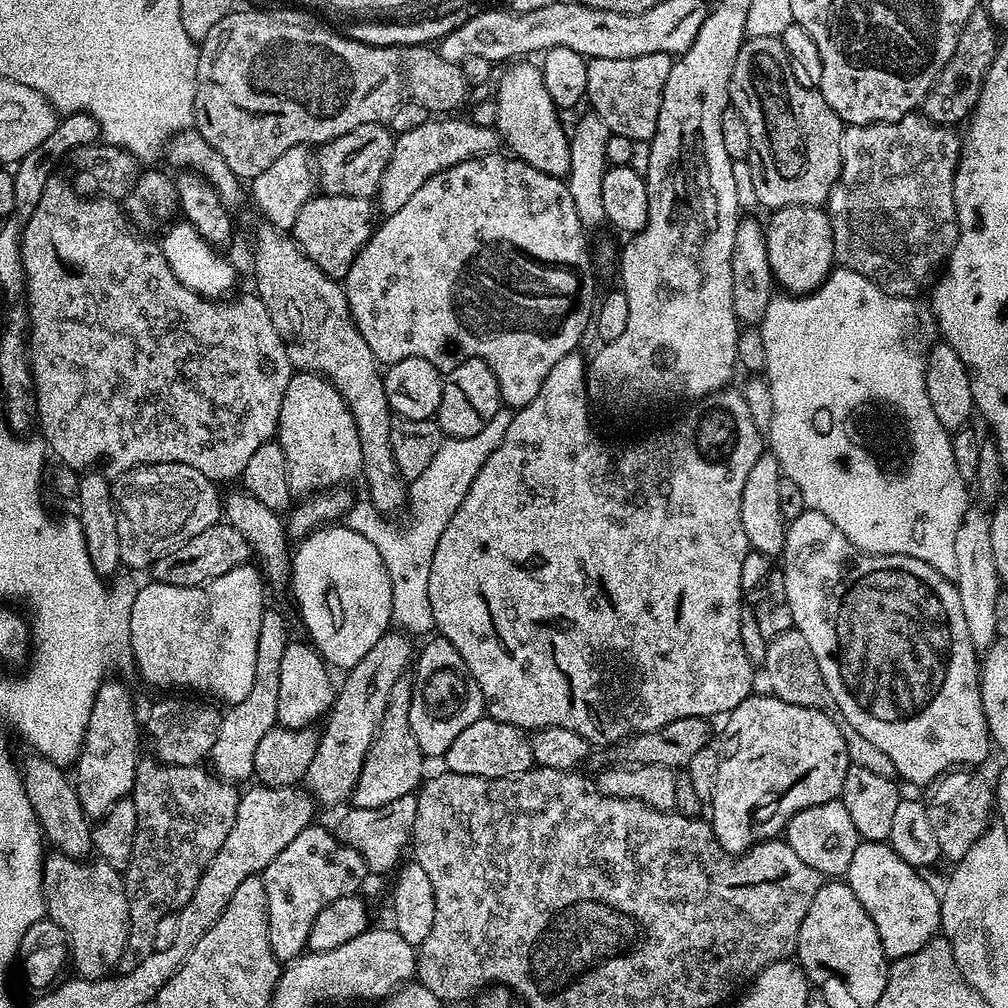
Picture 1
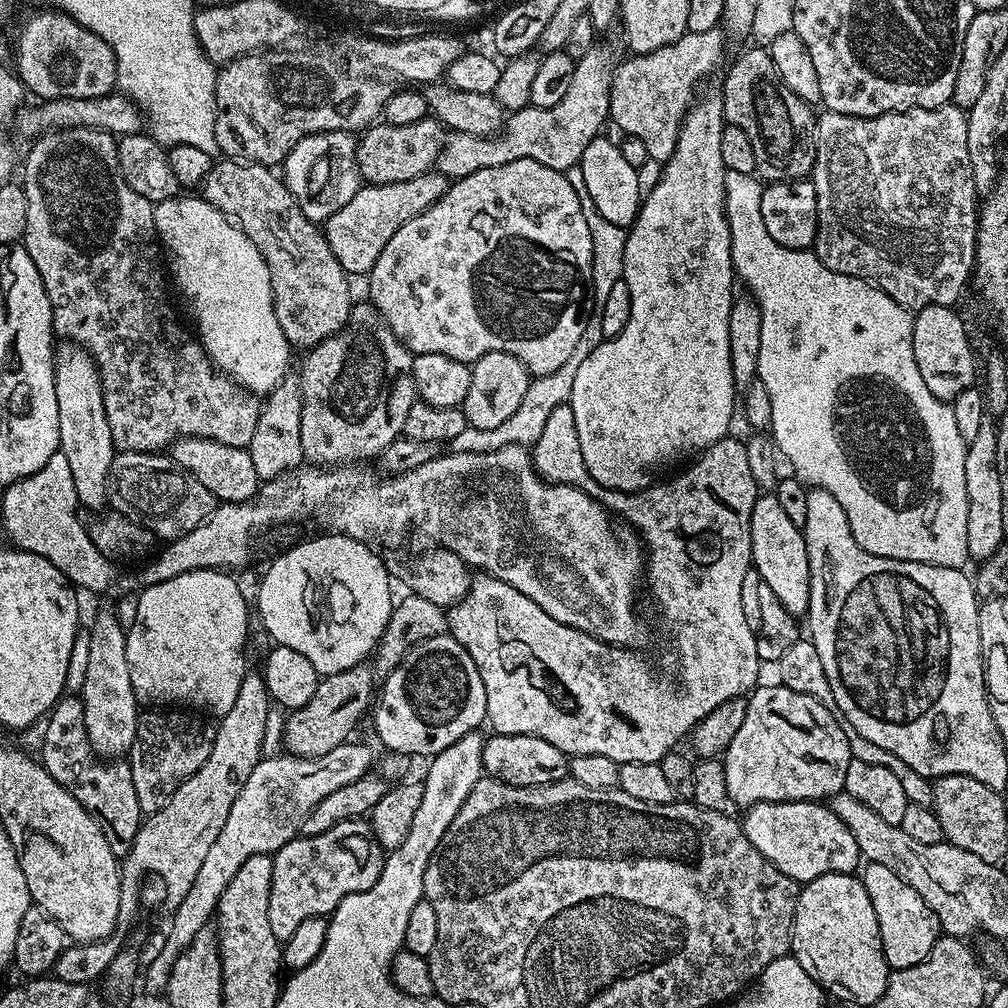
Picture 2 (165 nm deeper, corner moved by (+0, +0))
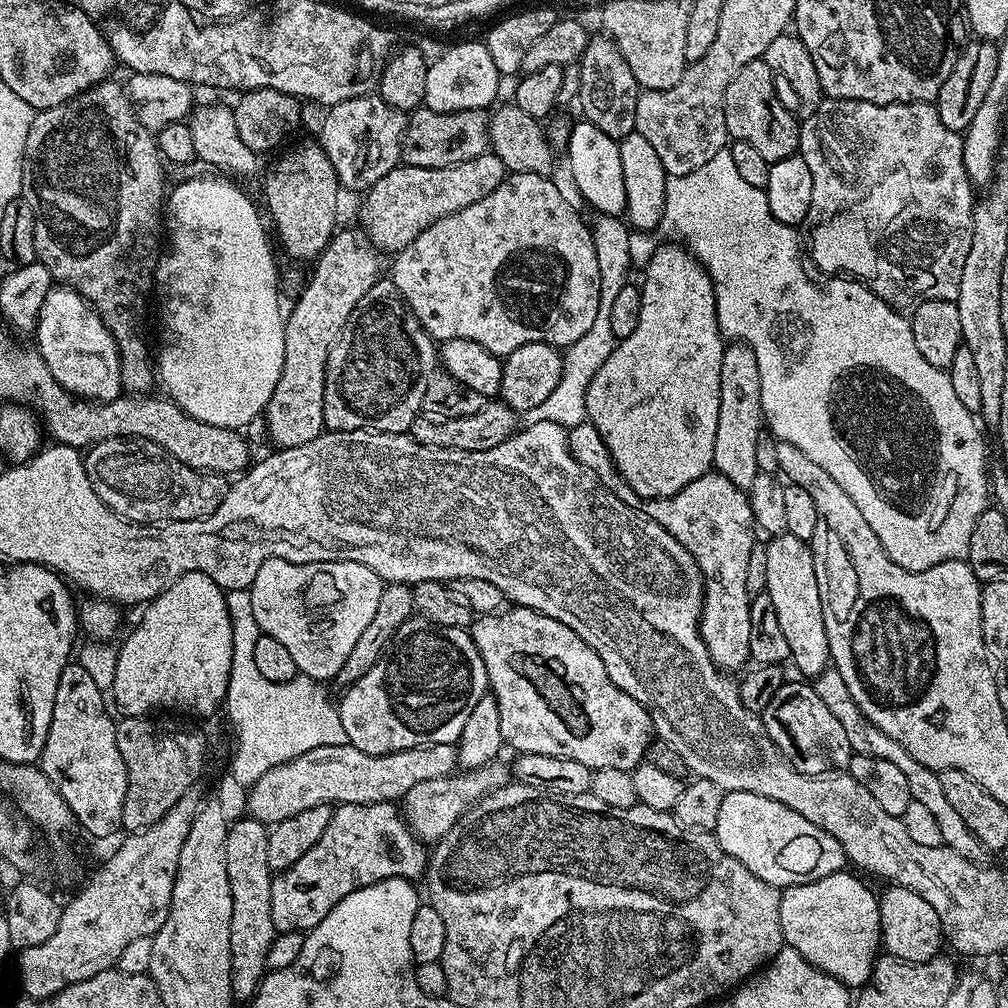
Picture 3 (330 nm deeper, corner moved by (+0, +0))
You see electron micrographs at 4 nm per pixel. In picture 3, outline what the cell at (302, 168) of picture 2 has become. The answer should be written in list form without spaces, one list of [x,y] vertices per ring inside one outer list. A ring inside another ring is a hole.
[[[379,95],[363,96],[362,98],[350,98],[341,104],[331,105],[324,116],[324,125],[320,128],[318,144],[324,149],[326,158],[330,160],[334,174],[339,180],[339,187],[346,190],[349,188],[357,194],[374,186],[378,178],[390,174],[401,163],[400,139],[404,136],[404,125],[406,123],[405,113],[399,112],[389,104],[380,99]]]

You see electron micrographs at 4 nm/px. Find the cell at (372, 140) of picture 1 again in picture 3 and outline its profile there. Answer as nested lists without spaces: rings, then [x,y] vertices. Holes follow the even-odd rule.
[[[423,106],[407,117],[404,136],[400,139],[400,158],[407,166],[426,166],[427,168],[449,168],[463,160],[473,160],[489,151],[488,116],[483,111],[462,110],[461,112],[439,112]]]

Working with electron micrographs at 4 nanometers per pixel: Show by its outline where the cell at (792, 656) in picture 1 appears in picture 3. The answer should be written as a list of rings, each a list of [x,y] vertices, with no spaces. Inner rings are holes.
[[[829,666],[823,672],[819,672],[814,678],[814,687],[818,698],[822,698],[822,702],[826,702],[830,714],[834,714],[834,718],[838,718],[838,723],[842,725],[842,730],[846,730],[846,738],[855,755],[883,758],[885,762],[898,766],[898,770],[902,770],[902,774],[906,774],[906,783],[910,786],[912,799],[922,802],[922,806],[929,808],[937,820],[942,833],[943,847],[962,854],[962,858],[967,860],[983,861],[986,850],[982,846],[982,842],[978,842],[978,838],[974,838],[974,834],[970,834],[966,822],[962,822],[962,817],[954,811],[954,805],[946,799],[946,793],[942,791],[940,773],[935,768],[922,766],[922,762],[918,762],[918,758],[909,754],[901,744],[894,742],[894,738],[890,738],[890,734],[882,734],[882,730],[878,730],[878,726],[870,723],[866,714],[862,714],[862,710],[858,710],[854,698],[850,698],[850,690],[846,690],[846,682],[843,680],[842,674],[838,674],[836,668]]]

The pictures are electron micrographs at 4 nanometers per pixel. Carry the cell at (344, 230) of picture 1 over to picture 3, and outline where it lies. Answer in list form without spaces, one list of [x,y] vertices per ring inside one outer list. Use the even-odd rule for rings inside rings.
[[[491,150],[482,153],[473,160],[463,160],[449,168],[427,168],[426,166],[398,166],[390,170],[374,186],[363,193],[364,205],[360,208],[360,224],[363,235],[371,247],[381,253],[395,254],[401,252],[422,230],[426,230],[434,222],[446,218],[450,214],[458,214],[458,210],[466,210],[466,206],[474,206],[486,194],[493,192],[504,181],[506,169],[502,158],[498,158]]]

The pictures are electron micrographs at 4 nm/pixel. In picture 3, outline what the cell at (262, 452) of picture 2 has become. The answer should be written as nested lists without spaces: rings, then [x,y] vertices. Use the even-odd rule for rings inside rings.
[[[340,230],[333,235],[323,252],[315,258],[316,270],[299,291],[300,297],[284,321],[282,374],[266,409],[268,436],[276,443],[273,445],[277,449],[306,446],[306,442],[314,442],[314,438],[325,431],[326,358],[333,342],[346,326],[354,306],[358,306],[362,294],[366,294],[366,290],[370,290],[381,275],[381,257],[377,249],[369,246],[365,237],[356,232]]]

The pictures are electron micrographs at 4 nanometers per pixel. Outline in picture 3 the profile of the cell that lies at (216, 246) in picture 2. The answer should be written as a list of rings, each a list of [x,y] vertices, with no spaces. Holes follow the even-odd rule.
[[[188,180],[166,196],[166,260],[168,265],[164,272],[168,275],[168,292],[180,304],[168,304],[164,308],[164,324],[172,335],[172,344],[168,344],[158,352],[158,380],[164,383],[163,391],[190,418],[198,418],[198,422],[210,422],[210,426],[235,428],[244,427],[263,413],[274,394],[274,386],[278,386],[278,378],[282,374],[282,358],[284,357],[284,321],[285,313],[280,313],[280,292],[282,293],[282,276],[276,273],[276,256],[268,245],[268,236],[264,233],[264,224],[260,221],[260,212],[252,205],[252,200],[240,188],[235,188],[228,180]]]

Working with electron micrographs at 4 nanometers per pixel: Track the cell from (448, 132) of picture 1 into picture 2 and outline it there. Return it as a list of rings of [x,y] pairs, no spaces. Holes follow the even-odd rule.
[[[589,46],[580,59],[576,61],[574,82],[570,82],[570,90],[558,103],[549,108],[529,107],[522,112],[511,113],[505,119],[504,127],[495,136],[475,136],[449,131],[440,157],[436,159],[436,168],[442,175],[452,180],[460,180],[466,174],[474,174],[474,170],[486,170],[490,166],[506,166],[506,162],[518,162],[518,158],[534,158],[534,162],[542,162],[542,166],[550,166],[550,170],[567,173],[568,169],[577,167],[582,158],[582,150],[594,142],[594,138],[605,131],[604,123],[609,123],[608,107],[610,106],[610,86],[614,71],[614,59],[608,48]]]

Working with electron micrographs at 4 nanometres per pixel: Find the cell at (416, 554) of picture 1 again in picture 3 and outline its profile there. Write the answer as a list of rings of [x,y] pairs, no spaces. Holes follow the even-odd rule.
[[[597,215],[595,219],[596,224],[593,223],[591,229],[594,255],[598,258],[598,282],[600,283],[598,318],[594,318],[590,330],[586,330],[586,334],[582,334],[582,338],[578,338],[578,342],[574,342],[571,348],[563,353],[564,369],[560,371],[560,376],[556,379],[554,390],[550,390],[546,402],[534,406],[534,410],[523,413],[522,420],[525,425],[534,422],[554,422],[567,430],[585,423],[588,415],[586,390],[594,374],[602,366],[602,362],[606,362],[606,358],[610,358],[610,354],[616,349],[618,341],[614,329],[610,326],[610,309],[618,290],[622,290],[622,286],[630,283],[628,271],[633,271],[634,268],[630,258],[630,242],[633,237],[630,235],[629,225],[621,217]]]

